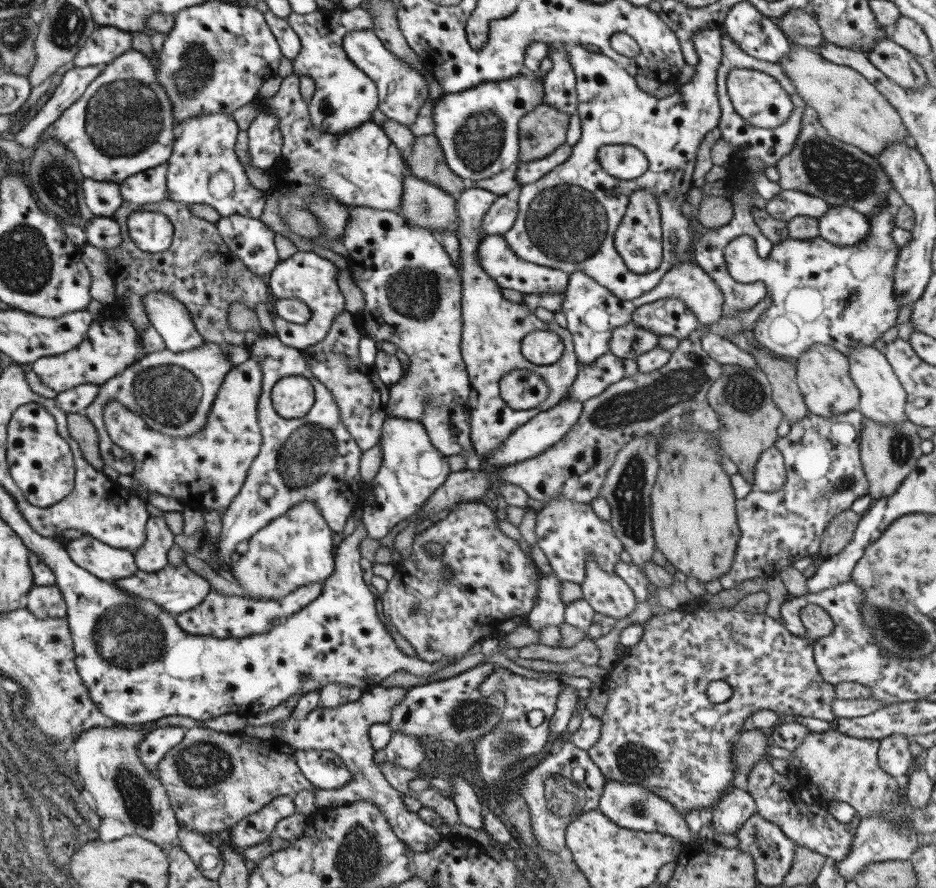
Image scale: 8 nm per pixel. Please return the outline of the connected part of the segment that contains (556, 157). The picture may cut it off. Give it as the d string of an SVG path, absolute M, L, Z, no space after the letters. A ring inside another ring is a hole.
M561 144L559 148L555 148L555 152L551 152L549 156L541 158L541 160L535 160L531 164L517 162L517 182L521 186L533 184L535 180L541 180L545 174L549 174L553 168L563 164L569 156L571 156L571 148L567 144Z

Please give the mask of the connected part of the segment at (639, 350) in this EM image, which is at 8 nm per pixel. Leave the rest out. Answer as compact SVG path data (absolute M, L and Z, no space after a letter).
M629 322L625 326L613 328L611 340L607 344L609 352L621 360L637 360L637 356L659 346L659 334L645 330L635 322Z

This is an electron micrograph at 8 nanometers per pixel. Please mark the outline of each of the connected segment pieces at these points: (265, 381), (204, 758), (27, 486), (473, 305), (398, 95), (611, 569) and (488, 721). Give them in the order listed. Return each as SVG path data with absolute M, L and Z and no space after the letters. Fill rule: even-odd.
M259 336L251 346L247 346L249 360L257 362L261 368L261 384L259 384L259 400L257 400L257 422L261 430L261 450L251 462L247 478L231 500L227 510L221 514L221 530L219 540L213 544L211 560L205 562L211 570L223 576L223 570L235 558L235 546L243 540L249 540L271 524L271 520L283 516L297 504L315 504L325 524L333 532L335 540L343 540L343 528L347 518L353 514L353 500L363 492L363 482L359 476L359 460L363 450L353 440L351 432L347 432L343 418L339 414L335 396L317 382L311 370L305 364L303 354L297 348L285 346L275 336ZM285 376L305 376L315 392L315 402L311 410L301 418L281 418L271 408L271 390Z
M191 728L157 764L157 780L169 796L179 826L213 842L213 838L225 836L239 820L259 812L273 798L293 798L303 790L317 792L297 768L293 754L295 750L279 738L261 740L243 734L221 734L209 728Z
M39 404L19 406L7 424L7 470L23 498L39 508L61 502L75 486L75 466L69 444L57 434L55 418Z
M469 188L463 190L459 194L459 198L455 200L455 212L457 212L457 244L459 244L459 264L457 270L461 274L461 324L463 324L463 332L461 332L461 356L467 368L467 376L469 376L469 412L471 412L471 442L473 442L473 450L479 458L487 458L491 456L491 452L495 452L497 448L503 448L503 442L511 436L511 432L515 432L519 426L527 424L535 414L539 412L547 412L549 408L553 408L555 404L559 404L569 388L573 386L577 374L579 374L579 366L577 366L577 358L573 354L573 338L569 334L567 328L561 328L555 320L539 320L527 304L513 304L509 300L505 300L501 296L501 286L483 270L481 262L479 262L479 244L483 240L483 232L481 232L481 220L483 216L489 212L489 208L493 206L493 202L497 200L497 194L491 194L483 188ZM533 330L551 330L557 336L561 336L563 344L565 344L565 352L561 354L561 358L553 364L531 364L529 360L525 360L525 356L521 354L521 340L533 332ZM515 368L529 368L535 370L543 382L547 384L547 400L543 400L539 406L531 408L531 410L511 410L505 400L499 396L499 378Z
M355 30L343 36L343 50L347 58L367 76L375 82L377 94L379 94L379 114L383 114L387 120L399 124L399 126L411 126L417 118L419 108L423 108L429 100L429 88L423 76L419 76L413 68L391 56L391 52L381 44L381 40L373 34L373 30Z
M555 494L543 508L535 514L535 536L537 546L545 554L553 574L561 582L573 582L577 586L583 584L587 562L595 562L597 568L605 574L615 574L615 566L621 562L623 546L615 536L611 524L599 518L591 504L575 502L563 494Z
M479 664L467 672L461 672L455 678L405 690L403 698L391 708L391 718L385 726L389 728L389 732L415 738L417 742L437 740L443 744L453 744L455 748L463 742L473 742L483 734L491 734L495 726L501 726L499 718L505 704L485 702L477 688L481 680L491 676L493 668L495 666Z

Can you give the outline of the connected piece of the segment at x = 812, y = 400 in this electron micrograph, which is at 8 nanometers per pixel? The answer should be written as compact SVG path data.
M813 346L809 352L805 352L795 360L795 368L797 368L797 388L811 416L831 420L851 410L857 410L859 392L849 376L849 360L841 352L825 346Z

